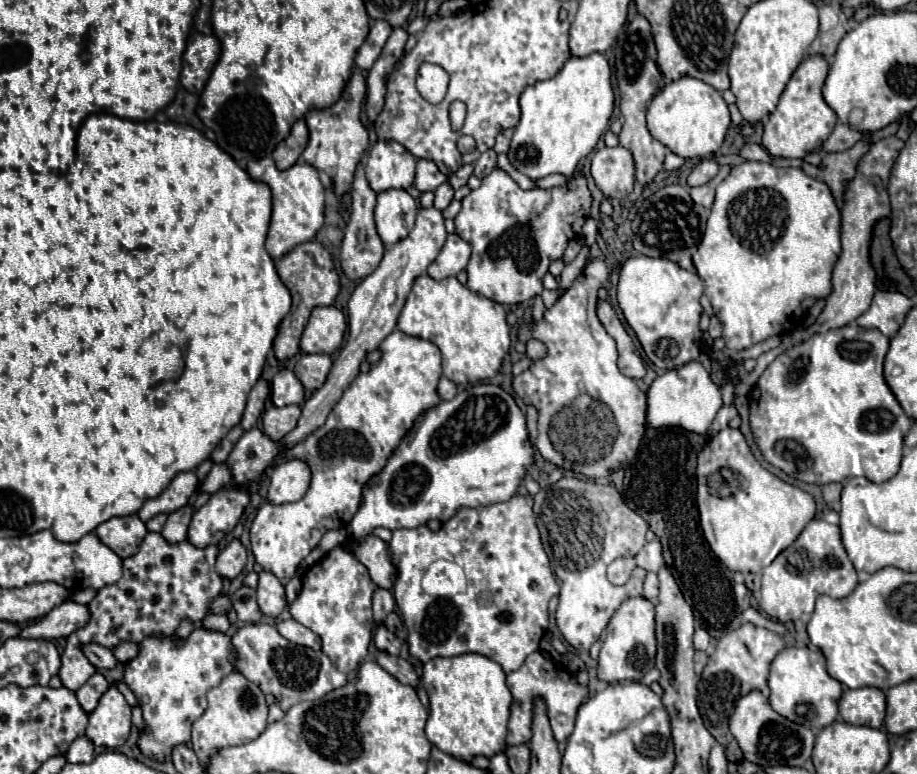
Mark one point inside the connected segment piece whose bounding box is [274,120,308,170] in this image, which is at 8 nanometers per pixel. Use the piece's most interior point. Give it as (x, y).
(288, 152)

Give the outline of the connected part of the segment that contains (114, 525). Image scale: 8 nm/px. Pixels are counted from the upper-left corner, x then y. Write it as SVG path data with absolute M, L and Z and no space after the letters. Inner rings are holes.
M122 516L122 518L110 518L108 522L102 522L96 528L96 536L112 548L120 558L128 558L138 552L144 536L146 526L138 516Z

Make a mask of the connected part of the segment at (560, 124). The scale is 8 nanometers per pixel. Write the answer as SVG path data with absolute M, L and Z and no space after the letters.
M602 54L584 58L572 56L554 78L528 86L520 96L520 108L522 118L508 150L510 164L532 180L540 180L548 174L570 178L580 160L598 144L614 110L608 60Z

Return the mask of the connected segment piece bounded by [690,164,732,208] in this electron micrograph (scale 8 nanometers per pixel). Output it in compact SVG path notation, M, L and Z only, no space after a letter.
M724 164L720 166L720 172L708 182L708 184L702 184L702 186L696 186L696 188L690 188L690 196L696 204L704 206L704 208L710 208L712 202L714 202L714 194L716 194L716 186L730 174L730 164Z

